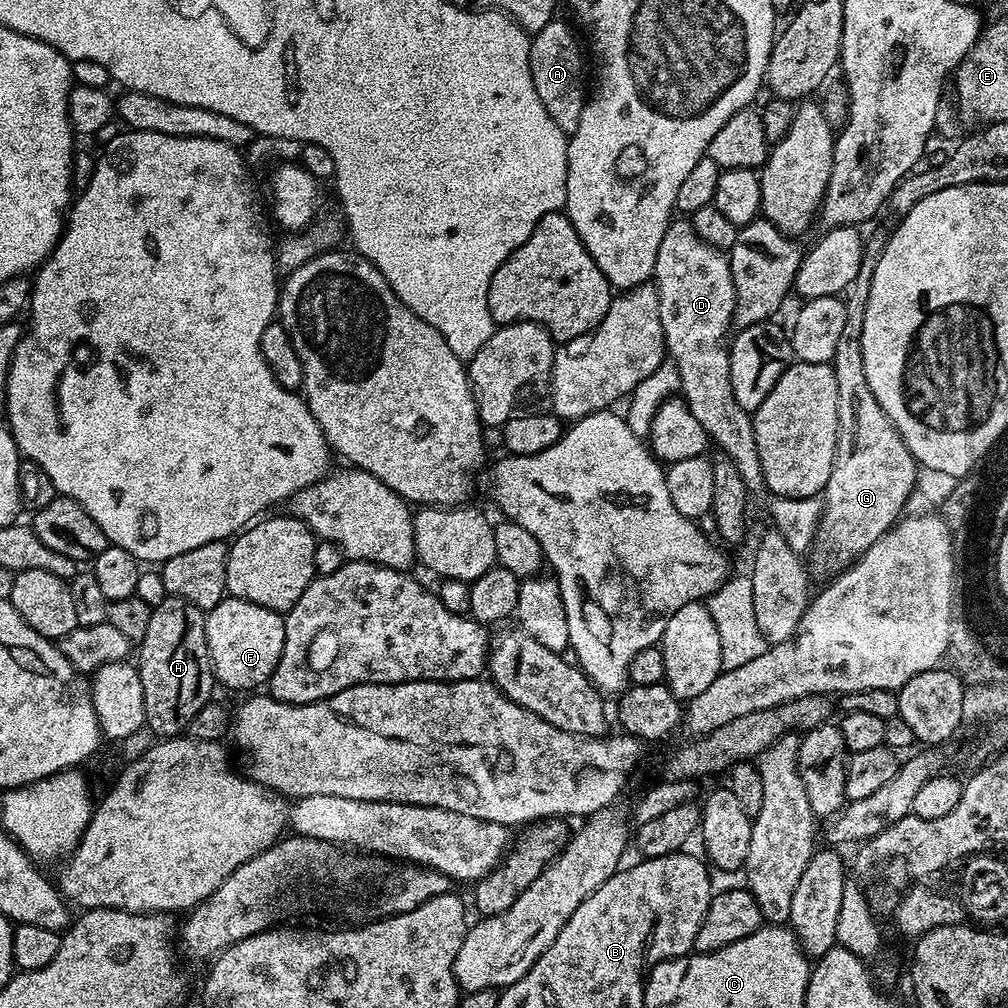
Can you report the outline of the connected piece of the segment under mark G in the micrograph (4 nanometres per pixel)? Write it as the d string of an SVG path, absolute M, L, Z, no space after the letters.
M867 233L862 266L858 266L858 278L854 278L854 282L848 287L843 297L846 306L846 322L842 335L838 338L838 347L834 350L831 363L834 378L838 382L838 442L834 466L830 470L830 478L822 493L822 515L814 541L817 566L824 572L832 572L831 574L839 574L849 564L855 564L857 558L867 548L874 546L874 542L878 542L882 534L889 532L896 525L896 521L905 515L905 504L912 492L917 491L918 488L916 459L910 454L906 442L902 442L886 410L878 406L878 398L874 398L874 390L870 390L870 382L866 382L866 366L862 366L862 322L866 318L866 302L870 298L870 282L874 278L874 266L882 254L885 243L885 233Z

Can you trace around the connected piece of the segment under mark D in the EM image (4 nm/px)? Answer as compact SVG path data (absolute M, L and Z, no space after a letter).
M673 219L666 234L662 234L662 246L658 246L654 283L660 295L666 352L680 375L679 395L690 414L698 418L702 430L708 432L709 441L715 447L717 444L726 459L738 466L738 474L742 474L748 493L763 493L764 475L758 458L758 442L754 442L752 417L738 406L738 398L734 398L734 386L730 382L726 341L734 328L736 287L727 255L710 246L710 242L702 242L691 219Z

